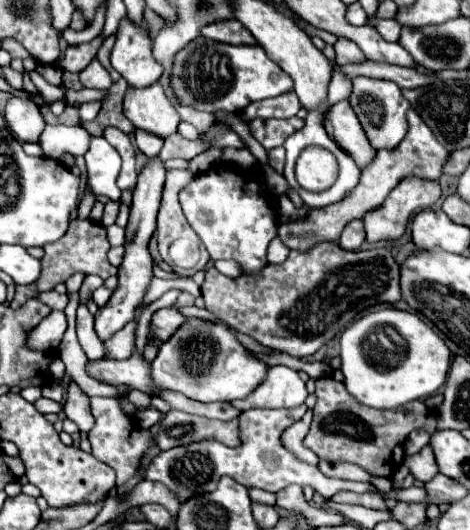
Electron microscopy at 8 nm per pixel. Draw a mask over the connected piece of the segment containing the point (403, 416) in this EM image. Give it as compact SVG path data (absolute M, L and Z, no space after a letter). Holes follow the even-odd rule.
M320 377L316 381L316 411L312 427L304 437L304 447L312 449L324 461L346 461L362 467L374 477L392 477L404 461L404 441L412 429L424 429L426 433L436 431L436 413L422 401L412 401L396 411L376 411L356 403L340 381L332 377ZM394 447L394 461L392 461Z

